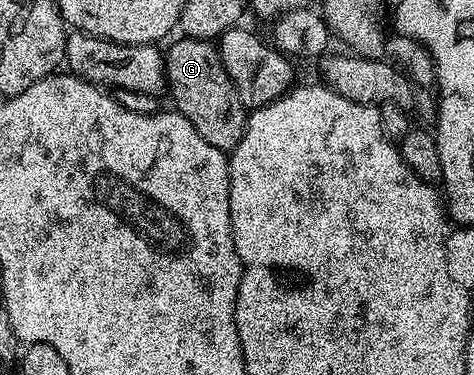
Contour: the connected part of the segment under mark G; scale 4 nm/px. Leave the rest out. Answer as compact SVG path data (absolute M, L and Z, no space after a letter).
M179 36L171 47L166 47L165 65L165 90L168 95L171 93L175 101L174 109L184 114L189 124L193 124L193 128L197 128L197 132L201 132L201 136L213 144L213 148L224 152L235 150L247 131L249 110L243 105L241 96L237 96L237 88L233 88L233 80L229 80L221 64L218 49L202 38Z

